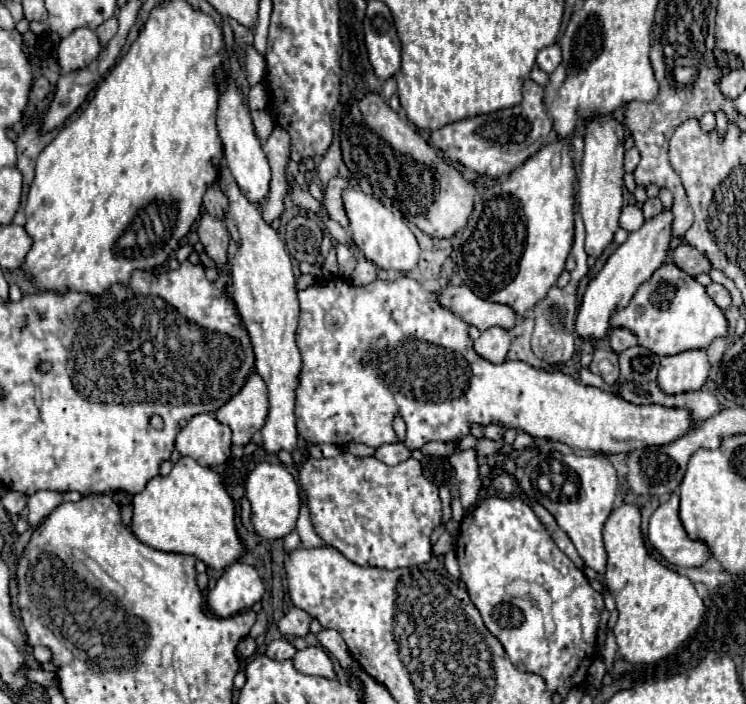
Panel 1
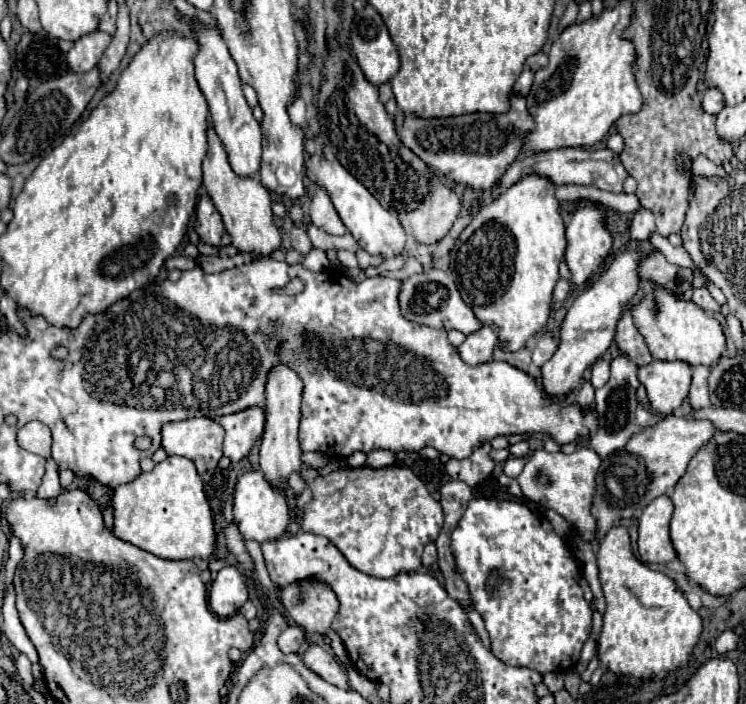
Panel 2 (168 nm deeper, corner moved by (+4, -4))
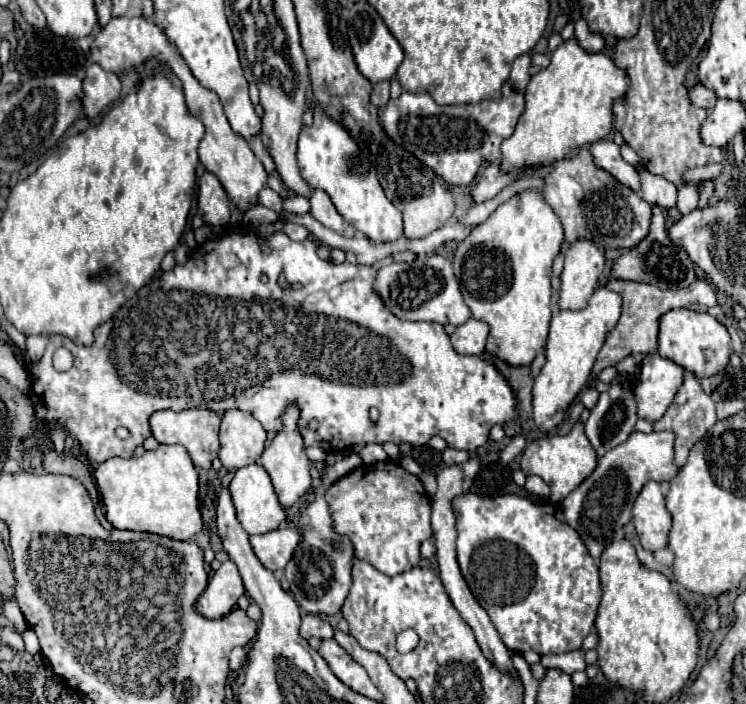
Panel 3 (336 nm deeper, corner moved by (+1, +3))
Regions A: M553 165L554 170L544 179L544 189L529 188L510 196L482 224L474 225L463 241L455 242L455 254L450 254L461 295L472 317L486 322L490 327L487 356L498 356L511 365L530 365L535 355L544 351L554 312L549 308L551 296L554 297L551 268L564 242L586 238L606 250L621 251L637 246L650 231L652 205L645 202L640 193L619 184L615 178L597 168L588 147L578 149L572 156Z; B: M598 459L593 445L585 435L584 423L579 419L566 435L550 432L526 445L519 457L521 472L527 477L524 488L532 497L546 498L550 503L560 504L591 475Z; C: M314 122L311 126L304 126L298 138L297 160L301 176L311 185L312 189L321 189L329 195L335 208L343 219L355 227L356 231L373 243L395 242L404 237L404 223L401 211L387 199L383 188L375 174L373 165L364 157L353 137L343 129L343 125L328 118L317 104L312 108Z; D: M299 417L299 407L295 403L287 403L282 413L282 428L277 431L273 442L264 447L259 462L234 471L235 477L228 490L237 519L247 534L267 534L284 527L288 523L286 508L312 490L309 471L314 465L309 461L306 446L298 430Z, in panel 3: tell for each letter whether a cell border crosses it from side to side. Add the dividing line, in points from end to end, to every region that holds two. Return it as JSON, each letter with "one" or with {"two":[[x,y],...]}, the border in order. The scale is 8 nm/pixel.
{"A":{"two":[[541,190],[544,200],[560,220],[566,241]]},"B":{"two":[[527,477],[529,475],[540,477],[550,488],[549,499]]},"C":"one","D":{"two":[[259,462],[269,476],[278,500],[286,507]]}}

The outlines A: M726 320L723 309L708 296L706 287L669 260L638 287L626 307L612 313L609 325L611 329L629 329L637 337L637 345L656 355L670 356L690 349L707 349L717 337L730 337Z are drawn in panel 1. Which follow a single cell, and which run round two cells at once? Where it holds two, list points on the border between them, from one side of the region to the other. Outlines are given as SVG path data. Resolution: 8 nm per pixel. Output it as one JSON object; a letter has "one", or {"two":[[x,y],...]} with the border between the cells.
{"A":"one"}

